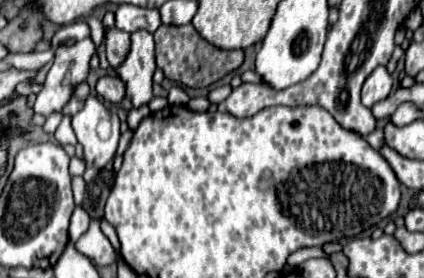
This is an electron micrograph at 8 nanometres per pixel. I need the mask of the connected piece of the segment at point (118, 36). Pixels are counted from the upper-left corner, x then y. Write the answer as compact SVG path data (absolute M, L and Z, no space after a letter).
M104 29L106 33L104 33L104 41L106 41L106 57L108 57L108 63L110 63L110 67L114 69L114 67L118 67L122 61L124 61L124 57L126 57L126 53L128 53L128 49L130 49L130 33L126 33L126 31L120 31L120 29Z

